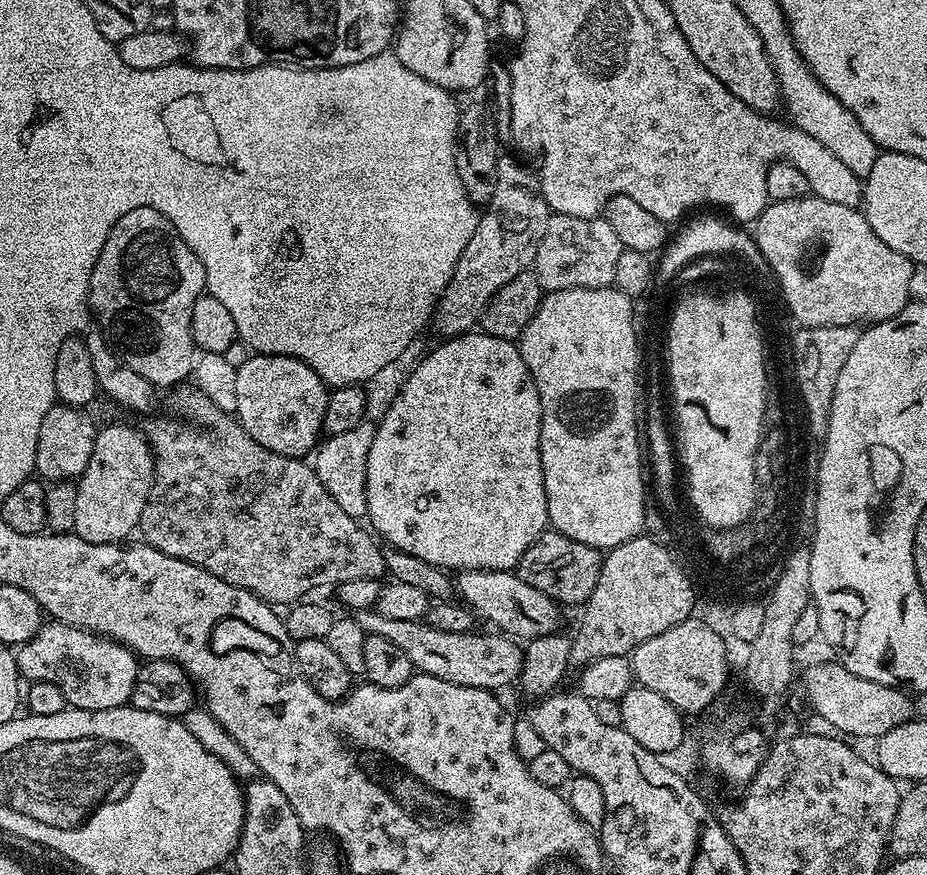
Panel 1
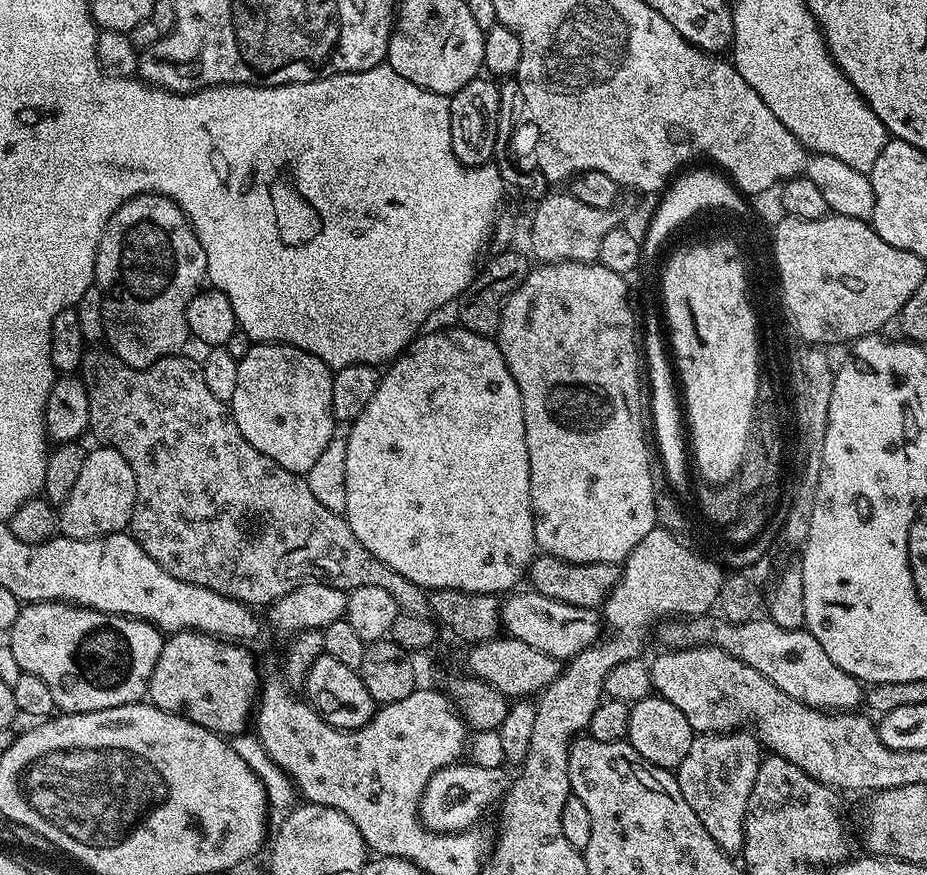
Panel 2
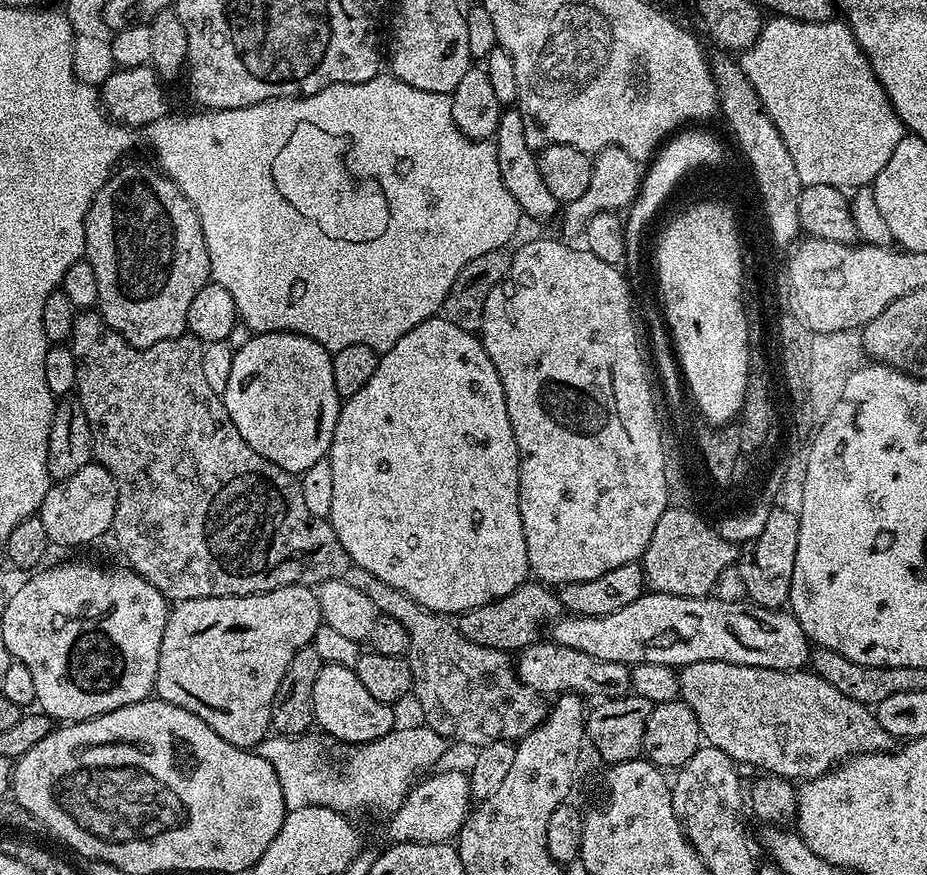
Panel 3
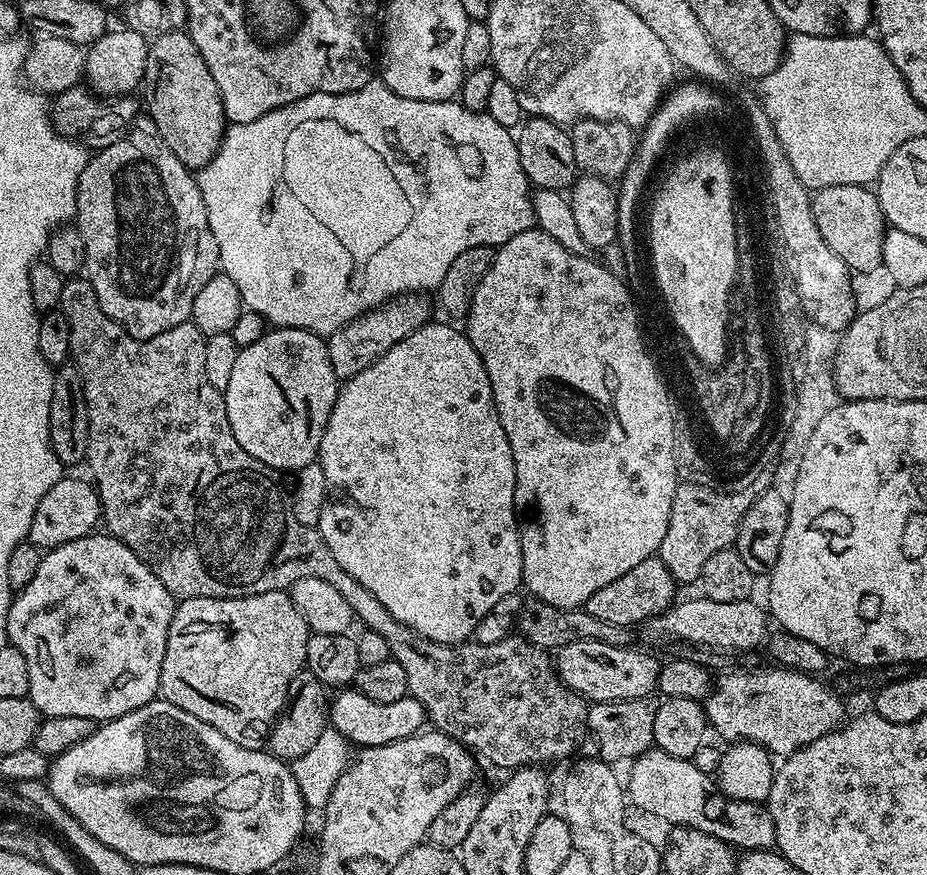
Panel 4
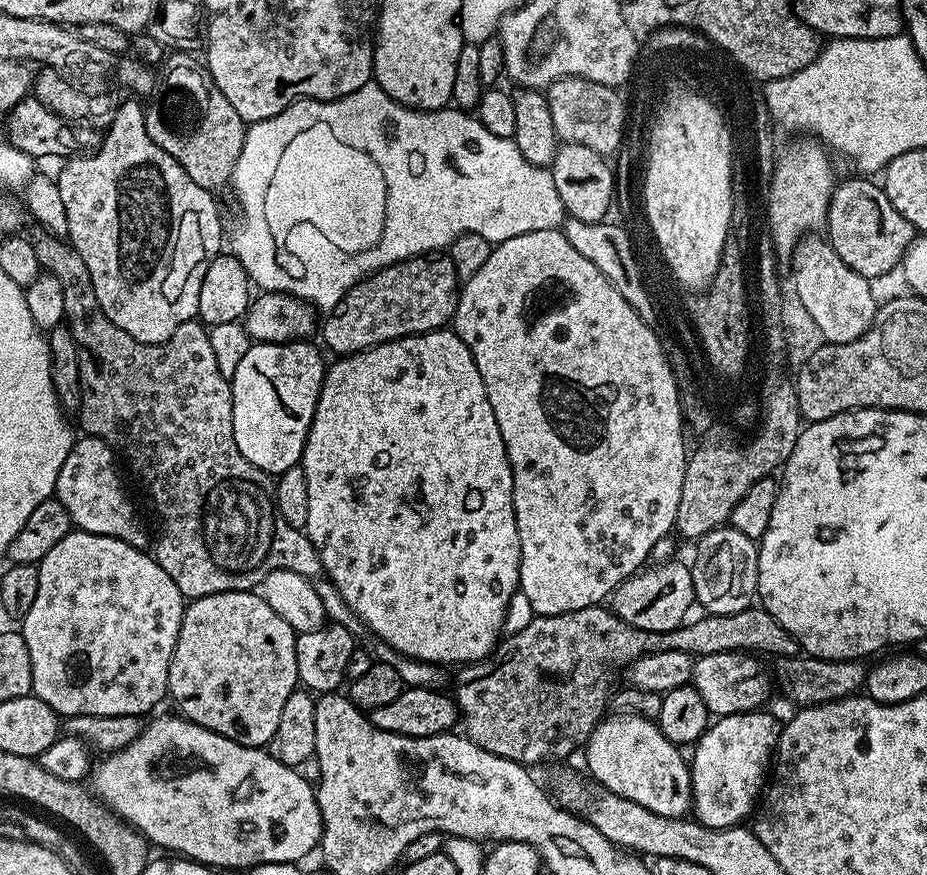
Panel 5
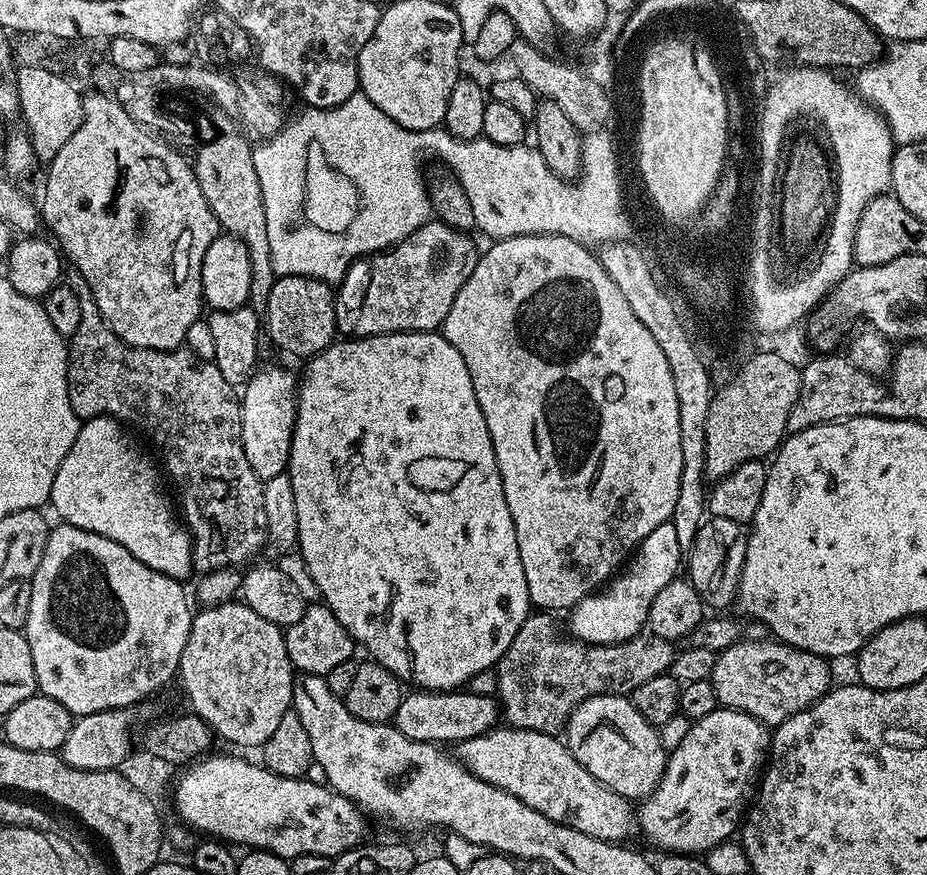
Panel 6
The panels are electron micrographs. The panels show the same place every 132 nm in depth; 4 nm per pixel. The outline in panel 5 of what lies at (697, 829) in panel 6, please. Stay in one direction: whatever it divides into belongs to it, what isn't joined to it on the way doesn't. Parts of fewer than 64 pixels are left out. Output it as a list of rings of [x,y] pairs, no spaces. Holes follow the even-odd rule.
[[[768,710],[754,712],[739,712],[736,715],[726,715],[715,719],[707,731],[700,736],[690,752],[690,767],[692,769],[692,807],[695,819],[707,828],[730,828],[739,825],[749,811],[755,809],[766,782],[768,769],[780,740],[782,724]]]

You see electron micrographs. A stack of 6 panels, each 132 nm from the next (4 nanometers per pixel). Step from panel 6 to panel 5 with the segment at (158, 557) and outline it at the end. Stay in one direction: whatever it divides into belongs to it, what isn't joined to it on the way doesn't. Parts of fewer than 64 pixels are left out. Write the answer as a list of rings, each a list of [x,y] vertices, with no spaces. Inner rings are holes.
[[[87,434],[81,437],[81,440],[79,437],[73,443],[70,454],[66,454],[62,470],[58,470],[55,499],[60,500],[62,506],[66,506],[66,514],[79,531],[118,538],[135,548],[147,549],[150,536],[144,533],[144,528],[140,525],[140,516],[136,513],[135,506],[128,501],[124,480],[116,469],[117,453],[105,440]]]

